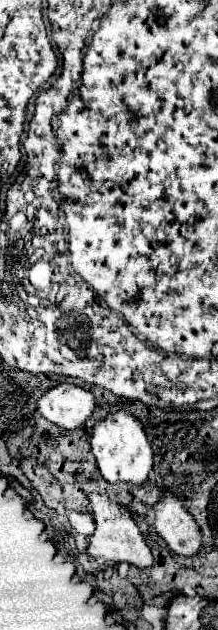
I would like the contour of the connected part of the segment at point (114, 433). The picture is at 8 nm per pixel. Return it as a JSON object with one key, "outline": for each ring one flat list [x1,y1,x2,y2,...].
{"outline":[[127,411,111,413,107,419,103,419,93,427,91,449,97,459,101,475,109,483,131,483,137,487,147,483,149,471,153,467,153,449,151,443,147,441,143,425]]}

